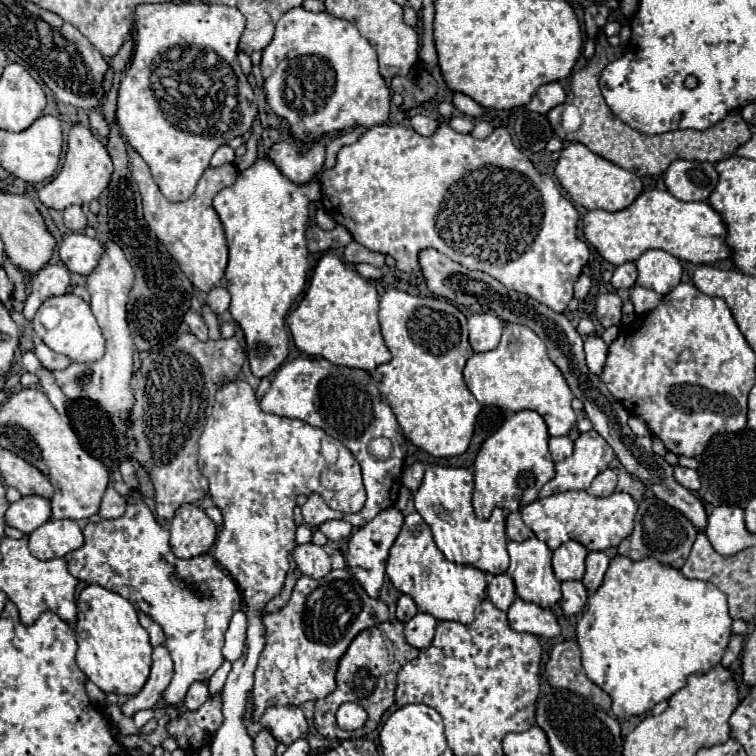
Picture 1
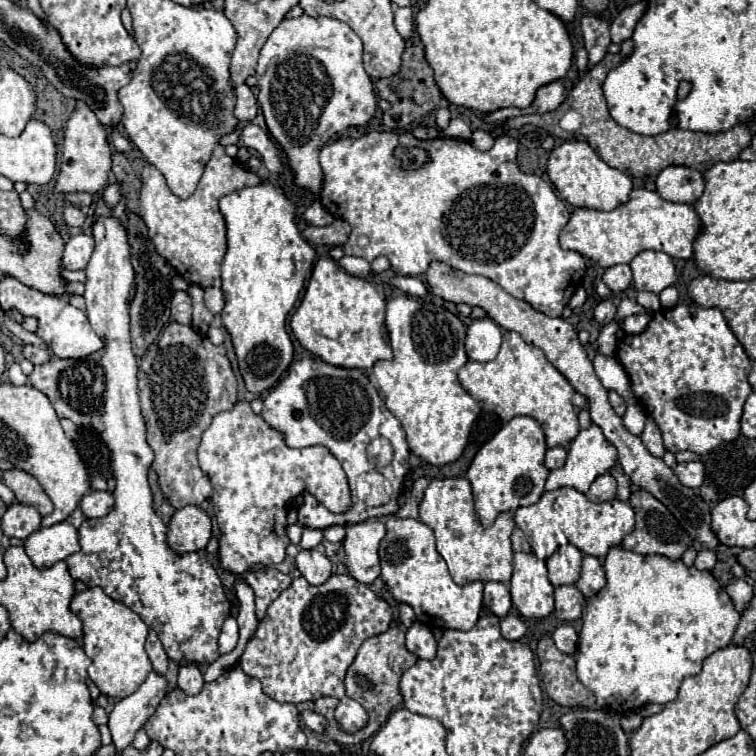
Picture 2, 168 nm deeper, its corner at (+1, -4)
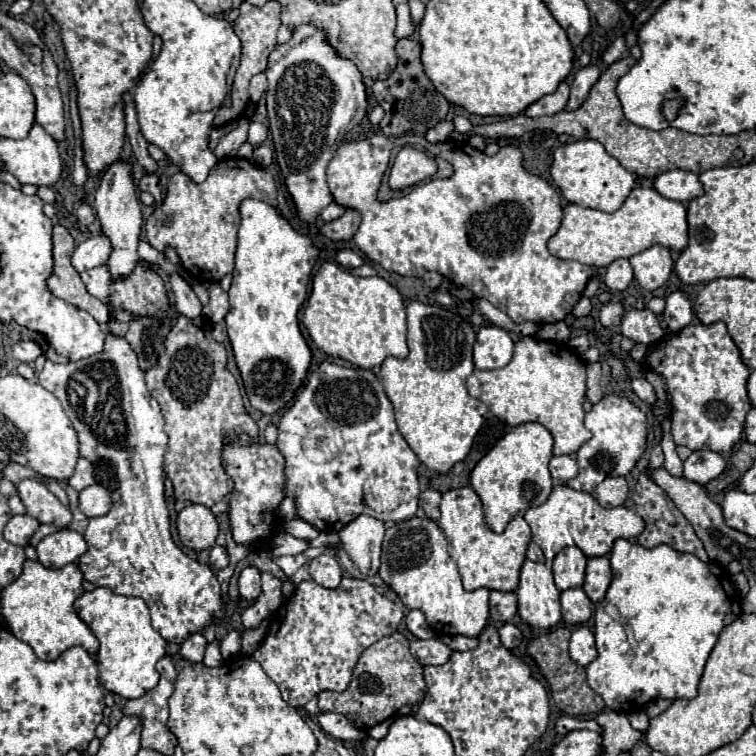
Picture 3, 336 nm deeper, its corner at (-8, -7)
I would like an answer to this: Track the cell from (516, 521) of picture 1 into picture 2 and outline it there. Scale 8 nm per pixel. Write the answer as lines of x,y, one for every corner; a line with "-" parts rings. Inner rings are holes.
519,528
513,530
511,544
513,544
513,552
529,552
529,550
531,550
531,548
529,548
529,542
527,542
527,536
525,536

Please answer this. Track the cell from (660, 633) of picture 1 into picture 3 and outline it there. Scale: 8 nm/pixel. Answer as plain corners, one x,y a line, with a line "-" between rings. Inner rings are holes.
616,539
610,551
612,583
606,597
596,605
594,637
598,657
586,667
590,687
604,699
606,707
622,713
634,713
652,699
692,699
698,695
698,683
706,659
718,641
718,633
736,617
736,599
724,585
732,585
728,575
716,563
704,563
692,553
680,553
670,545
644,549
628,539

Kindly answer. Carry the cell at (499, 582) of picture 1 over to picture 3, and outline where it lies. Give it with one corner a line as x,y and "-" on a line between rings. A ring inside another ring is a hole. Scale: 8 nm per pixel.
490,591
490,617
496,623
506,623
516,615
516,595
504,591

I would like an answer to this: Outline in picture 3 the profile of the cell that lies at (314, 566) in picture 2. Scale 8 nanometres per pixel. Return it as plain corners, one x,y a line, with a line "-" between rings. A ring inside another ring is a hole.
324,553
324,555
318,555
316,559
310,561
310,575
318,585
334,589
340,585
342,569
340,569
336,557
330,557

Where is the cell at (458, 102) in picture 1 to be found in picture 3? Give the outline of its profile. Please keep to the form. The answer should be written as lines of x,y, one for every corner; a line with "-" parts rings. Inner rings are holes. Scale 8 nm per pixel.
562,81
554,93
544,95
544,97
538,99
536,103
532,103
532,105
524,111
524,115
528,115
528,117
554,115
554,113
558,113
558,111
562,111
562,109
566,107
568,95
570,95
570,87
568,87
568,83

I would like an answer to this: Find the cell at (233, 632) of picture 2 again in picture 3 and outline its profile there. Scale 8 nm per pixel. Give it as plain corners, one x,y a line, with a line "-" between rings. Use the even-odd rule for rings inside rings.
230,631
224,641
220,643
220,651
222,651
222,657
228,659
232,655
236,655
240,651
240,633
238,631

